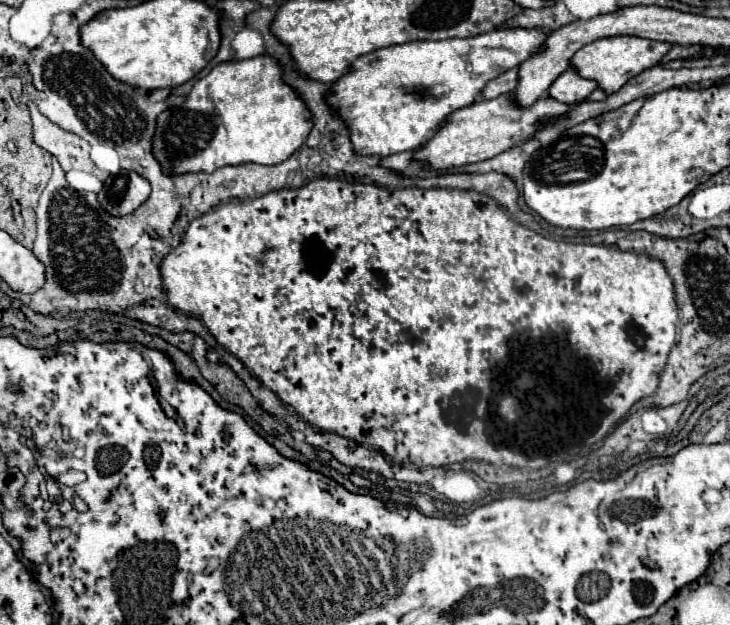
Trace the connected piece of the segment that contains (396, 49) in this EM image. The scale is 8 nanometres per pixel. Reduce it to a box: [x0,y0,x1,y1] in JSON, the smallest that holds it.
[328,28,550,156]

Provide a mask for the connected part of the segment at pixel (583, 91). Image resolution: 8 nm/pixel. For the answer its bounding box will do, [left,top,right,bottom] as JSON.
[548,68,598,104]

